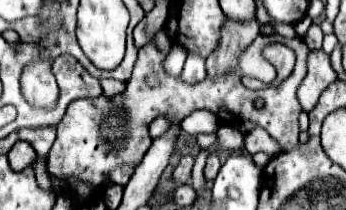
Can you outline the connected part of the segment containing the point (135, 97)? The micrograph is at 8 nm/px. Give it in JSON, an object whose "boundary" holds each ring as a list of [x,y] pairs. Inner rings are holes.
{"boundary":[[[270,34],[270,36],[258,36],[242,54],[238,60],[238,66],[218,78],[206,78],[198,84],[186,84],[182,82],[180,76],[170,76],[164,70],[164,60],[166,54],[162,50],[158,50],[156,42],[150,40],[144,48],[140,48],[138,52],[138,60],[134,64],[134,72],[128,82],[126,82],[126,90],[118,96],[108,98],[106,94],[98,96],[98,98],[82,98],[82,100],[74,100],[64,118],[58,124],[58,138],[46,158],[46,166],[50,176],[60,178],[64,182],[70,182],[70,178],[74,178],[76,182],[84,182],[88,184],[92,190],[104,190],[108,186],[108,178],[110,178],[110,170],[118,168],[118,166],[130,166],[136,168],[146,150],[150,148],[152,138],[148,136],[148,124],[158,118],[158,116],[166,116],[166,118],[184,118],[182,112],[192,114],[194,110],[206,108],[212,110],[222,124],[230,124],[242,132],[250,132],[254,126],[262,126],[266,128],[266,132],[280,144],[282,152],[294,150],[300,146],[298,134],[300,134],[300,126],[298,126],[298,114],[302,112],[300,102],[296,98],[296,90],[302,82],[302,78],[306,76],[306,58],[310,54],[310,48],[306,46],[306,42],[302,38],[284,38],[280,34]],[[270,42],[280,42],[286,46],[292,46],[292,50],[296,52],[296,70],[290,74],[290,78],[286,78],[280,86],[276,88],[266,88],[266,90],[248,90],[244,84],[240,84],[240,78],[246,74],[246,70],[242,72],[242,68],[246,68],[246,64],[250,62],[252,66],[252,56],[256,56],[256,62],[260,60],[260,50],[270,44]],[[262,98],[264,100],[264,108],[254,108],[254,100]],[[114,106],[122,106],[126,110],[128,122],[108,122],[108,110]]]}

